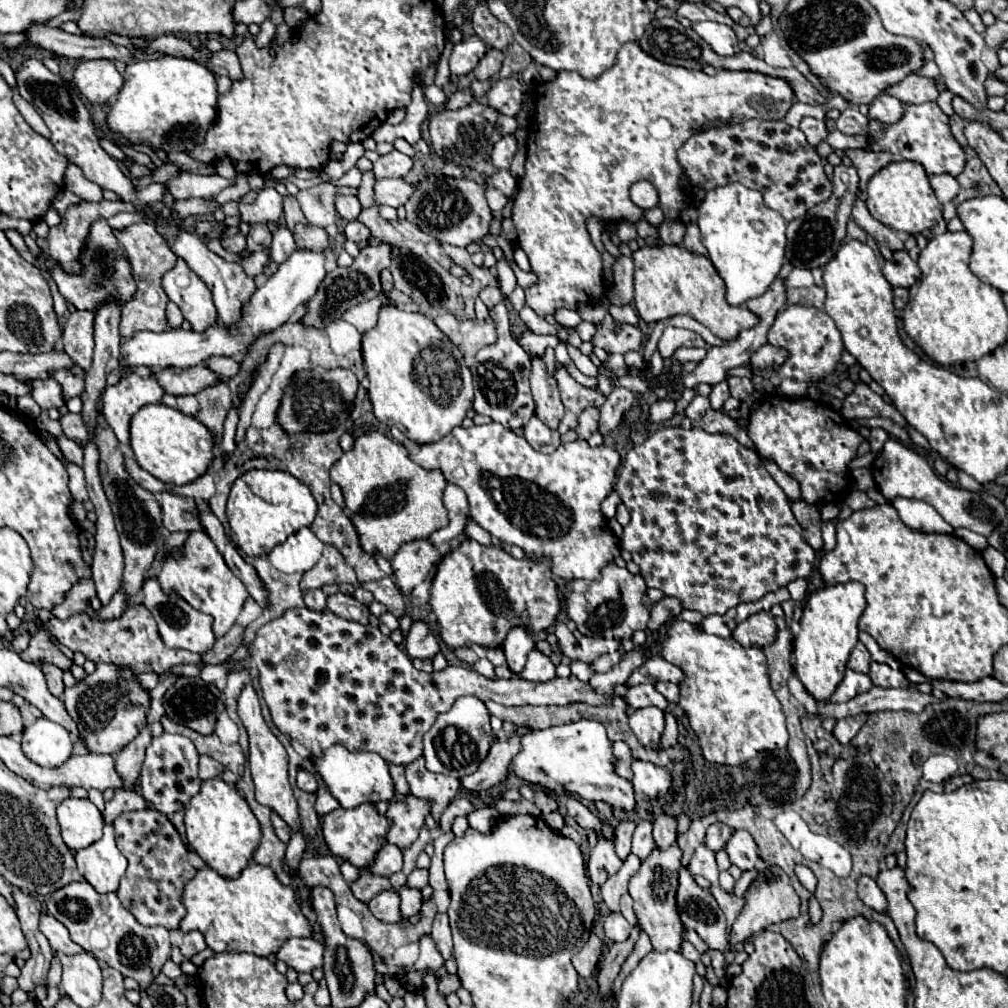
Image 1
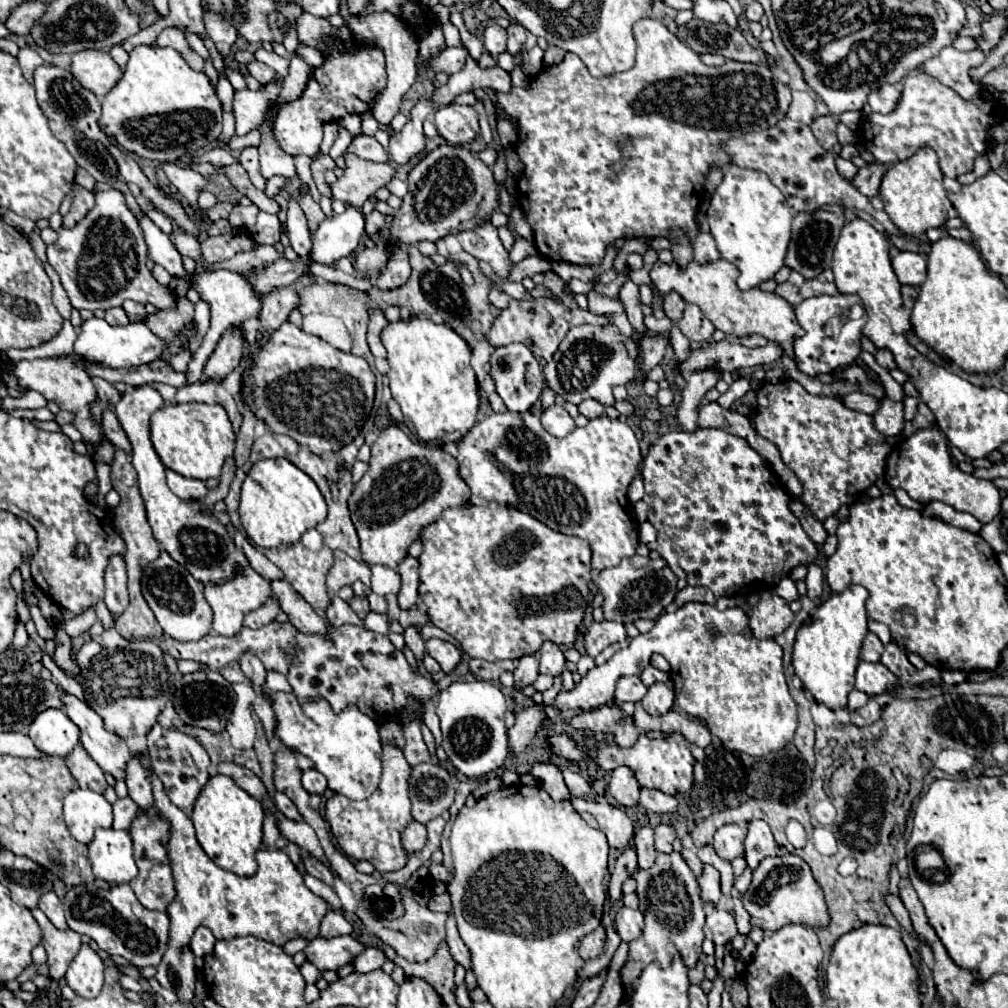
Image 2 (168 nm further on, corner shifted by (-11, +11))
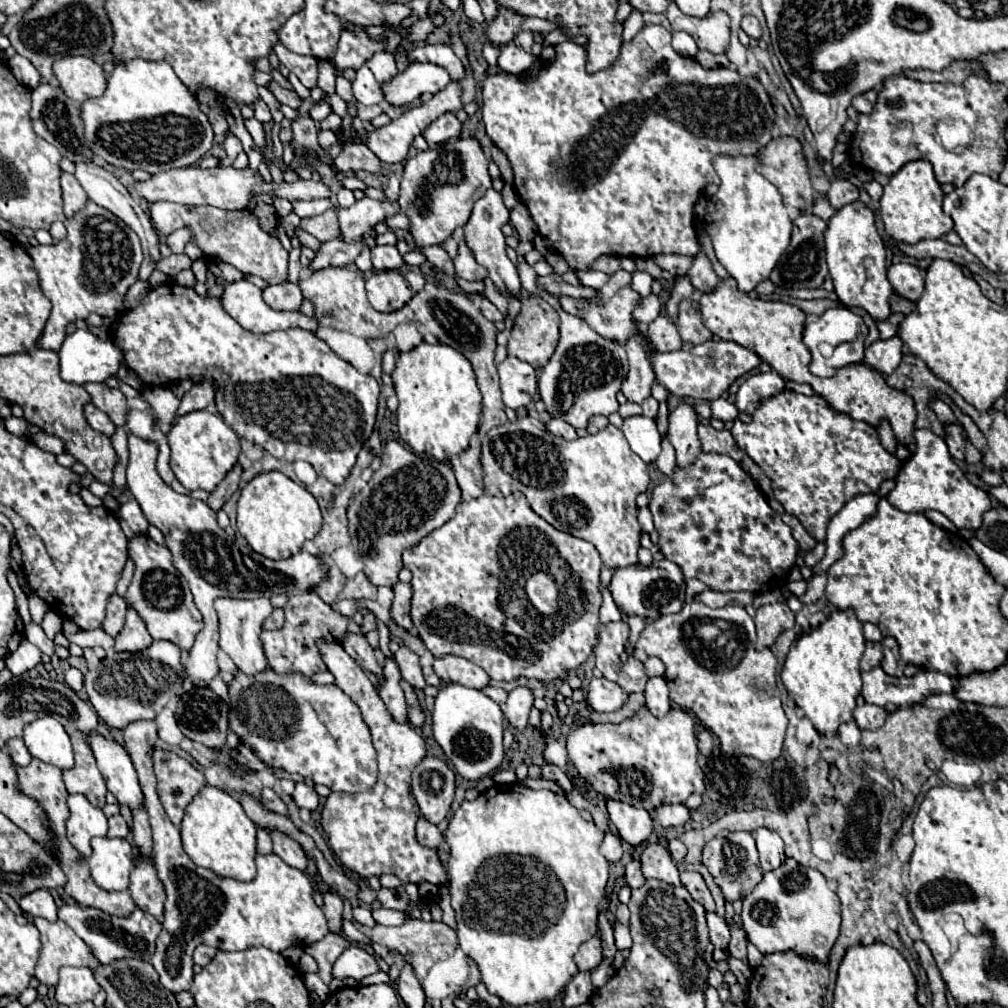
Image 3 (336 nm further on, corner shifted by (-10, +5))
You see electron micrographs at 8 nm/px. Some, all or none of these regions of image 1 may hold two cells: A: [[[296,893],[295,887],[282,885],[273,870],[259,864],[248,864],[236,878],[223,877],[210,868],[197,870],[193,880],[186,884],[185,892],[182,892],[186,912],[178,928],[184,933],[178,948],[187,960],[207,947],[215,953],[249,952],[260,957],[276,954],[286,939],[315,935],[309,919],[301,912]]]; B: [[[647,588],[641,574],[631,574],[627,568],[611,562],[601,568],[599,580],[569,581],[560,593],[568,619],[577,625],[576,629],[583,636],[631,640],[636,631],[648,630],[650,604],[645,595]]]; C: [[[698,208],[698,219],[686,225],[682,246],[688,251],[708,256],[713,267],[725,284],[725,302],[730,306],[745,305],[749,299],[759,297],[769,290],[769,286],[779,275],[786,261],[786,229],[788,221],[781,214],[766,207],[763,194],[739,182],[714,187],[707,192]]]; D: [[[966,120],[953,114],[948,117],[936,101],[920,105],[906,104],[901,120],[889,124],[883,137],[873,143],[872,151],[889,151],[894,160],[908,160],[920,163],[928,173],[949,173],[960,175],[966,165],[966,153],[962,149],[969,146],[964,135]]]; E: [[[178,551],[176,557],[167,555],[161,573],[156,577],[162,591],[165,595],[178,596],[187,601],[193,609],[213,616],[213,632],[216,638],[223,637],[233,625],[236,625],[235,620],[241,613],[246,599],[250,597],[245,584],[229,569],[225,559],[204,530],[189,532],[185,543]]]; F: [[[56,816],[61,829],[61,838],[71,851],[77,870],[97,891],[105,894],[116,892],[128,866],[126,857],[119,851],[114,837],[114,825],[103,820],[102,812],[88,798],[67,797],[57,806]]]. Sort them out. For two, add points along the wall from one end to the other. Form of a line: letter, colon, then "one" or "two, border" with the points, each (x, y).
A: two, border (183, 932), (197, 929), (204, 937), (204, 941), (208, 946)
B: one
C: two, border (696, 221), (701, 242), (708, 255)
D: two, border (948, 117), (950, 132), (962, 147)
E: one
F: two, border (104, 822), (101, 836), (91, 844), (74, 852)

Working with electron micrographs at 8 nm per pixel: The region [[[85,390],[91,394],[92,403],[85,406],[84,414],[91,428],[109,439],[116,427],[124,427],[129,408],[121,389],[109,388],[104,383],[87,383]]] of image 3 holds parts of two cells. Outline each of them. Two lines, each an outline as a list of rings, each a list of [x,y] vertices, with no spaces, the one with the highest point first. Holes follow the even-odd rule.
[[[87,383],[84,387],[91,394],[93,405],[101,412],[105,412],[116,427],[124,427],[129,408],[121,389],[109,388],[104,383]]]
[[[89,403],[85,406],[84,414],[93,430],[105,434],[109,439],[115,434],[115,424],[111,422],[111,419],[109,419],[109,416],[107,416],[105,412],[98,410],[93,403]]]

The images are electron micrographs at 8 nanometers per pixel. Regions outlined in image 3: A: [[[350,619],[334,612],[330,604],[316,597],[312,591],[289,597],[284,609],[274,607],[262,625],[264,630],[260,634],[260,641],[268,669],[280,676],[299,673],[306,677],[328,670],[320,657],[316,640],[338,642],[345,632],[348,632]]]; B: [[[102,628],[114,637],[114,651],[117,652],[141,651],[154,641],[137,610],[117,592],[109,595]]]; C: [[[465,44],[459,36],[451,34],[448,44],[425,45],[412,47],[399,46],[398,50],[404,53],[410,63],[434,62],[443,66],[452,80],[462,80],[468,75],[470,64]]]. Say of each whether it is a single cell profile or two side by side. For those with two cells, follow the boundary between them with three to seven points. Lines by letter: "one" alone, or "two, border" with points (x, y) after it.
A: two, border (284, 609), (283, 624), (278, 628), (264, 629)
B: two, border (128, 605), (122, 627), (114, 637)
C: two, border (448, 43), (455, 55), (468, 68)

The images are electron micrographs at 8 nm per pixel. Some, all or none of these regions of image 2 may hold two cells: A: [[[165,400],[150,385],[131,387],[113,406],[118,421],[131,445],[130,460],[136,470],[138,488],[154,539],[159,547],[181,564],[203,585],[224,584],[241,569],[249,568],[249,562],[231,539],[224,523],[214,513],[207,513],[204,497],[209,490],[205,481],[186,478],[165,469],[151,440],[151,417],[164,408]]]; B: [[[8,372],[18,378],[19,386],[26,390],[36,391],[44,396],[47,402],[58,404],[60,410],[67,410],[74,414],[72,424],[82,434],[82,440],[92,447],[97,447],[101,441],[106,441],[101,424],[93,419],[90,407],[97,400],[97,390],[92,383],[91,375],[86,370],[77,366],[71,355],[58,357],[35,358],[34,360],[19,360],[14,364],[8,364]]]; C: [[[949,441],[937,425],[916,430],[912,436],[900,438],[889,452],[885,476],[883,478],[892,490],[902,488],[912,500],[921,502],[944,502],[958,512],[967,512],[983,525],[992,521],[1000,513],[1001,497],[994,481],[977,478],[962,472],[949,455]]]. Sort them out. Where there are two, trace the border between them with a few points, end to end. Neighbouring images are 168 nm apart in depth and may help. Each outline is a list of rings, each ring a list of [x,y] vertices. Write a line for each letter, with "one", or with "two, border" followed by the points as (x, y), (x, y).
A: two, border (165, 469), (165, 482), (174, 493), (184, 499), (203, 498)
B: one
C: one

